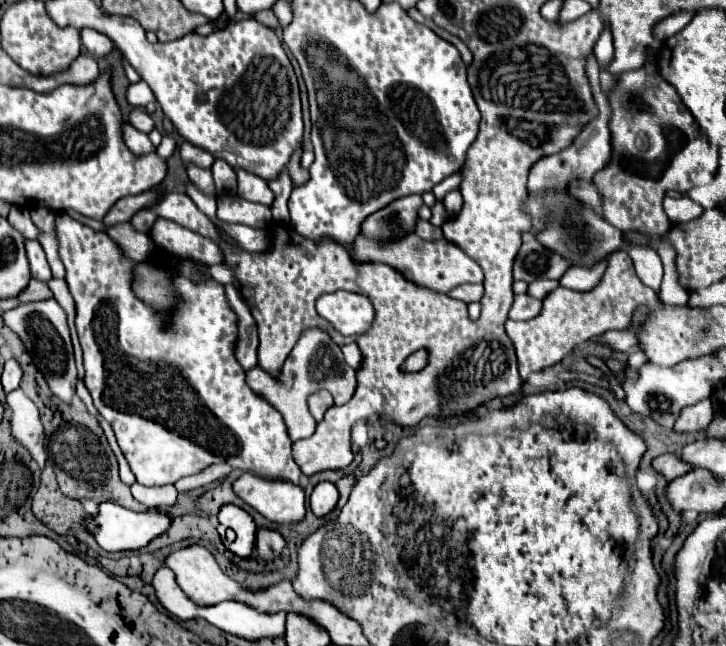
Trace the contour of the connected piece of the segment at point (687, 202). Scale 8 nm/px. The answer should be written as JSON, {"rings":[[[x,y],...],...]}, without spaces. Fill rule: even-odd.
{"rings":[[[664,197],[664,211],[671,224],[678,225],[678,223],[696,219],[702,213],[702,207],[688,197],[680,197],[680,199]]]}

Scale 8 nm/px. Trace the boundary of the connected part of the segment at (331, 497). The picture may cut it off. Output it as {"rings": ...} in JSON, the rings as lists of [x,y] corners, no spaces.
{"rings":[[[318,483],[310,497],[310,509],[316,517],[326,517],[338,503],[338,489],[332,483]]]}

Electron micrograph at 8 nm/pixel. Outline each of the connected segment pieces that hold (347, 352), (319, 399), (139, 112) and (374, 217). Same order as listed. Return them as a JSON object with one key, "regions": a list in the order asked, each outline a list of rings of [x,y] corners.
{"regions":[[[[342,347],[342,353],[344,353],[344,359],[350,367],[354,369],[360,369],[360,363],[362,363],[362,351],[358,347]]],[[[320,391],[320,393],[316,393],[316,395],[312,395],[312,397],[308,399],[310,413],[312,413],[312,417],[314,417],[316,421],[322,421],[322,419],[324,419],[324,413],[326,413],[332,405],[334,405],[334,401],[332,401],[332,395],[330,395],[328,391]]],[[[140,107],[132,109],[132,113],[130,113],[130,123],[132,123],[138,131],[142,131],[142,133],[150,133],[152,127],[154,127],[154,121],[150,119],[148,111],[146,111],[146,109],[140,109]]],[[[422,195],[400,197],[390,205],[378,209],[376,213],[368,215],[360,225],[360,235],[380,243],[404,239],[414,233],[416,223],[420,219],[418,211],[422,205]]]]}

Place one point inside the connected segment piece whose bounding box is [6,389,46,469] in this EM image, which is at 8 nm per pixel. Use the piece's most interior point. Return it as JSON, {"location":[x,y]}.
{"location":[25,426]}

